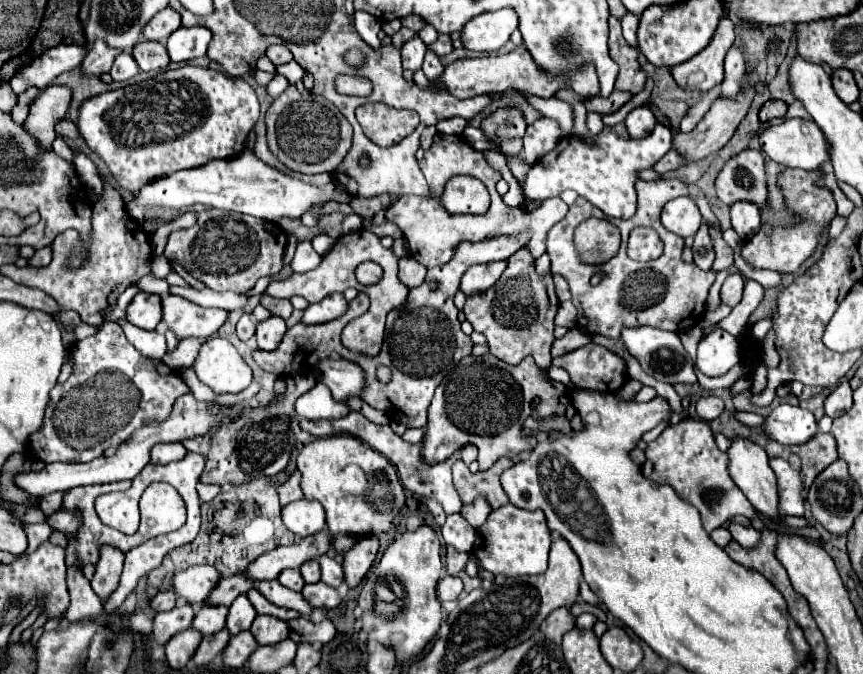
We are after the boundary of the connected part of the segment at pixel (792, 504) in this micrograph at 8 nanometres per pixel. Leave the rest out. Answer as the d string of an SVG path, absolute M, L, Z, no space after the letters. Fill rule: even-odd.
M770 459L770 467L778 477L780 509L784 515L804 515L802 475L786 459Z

